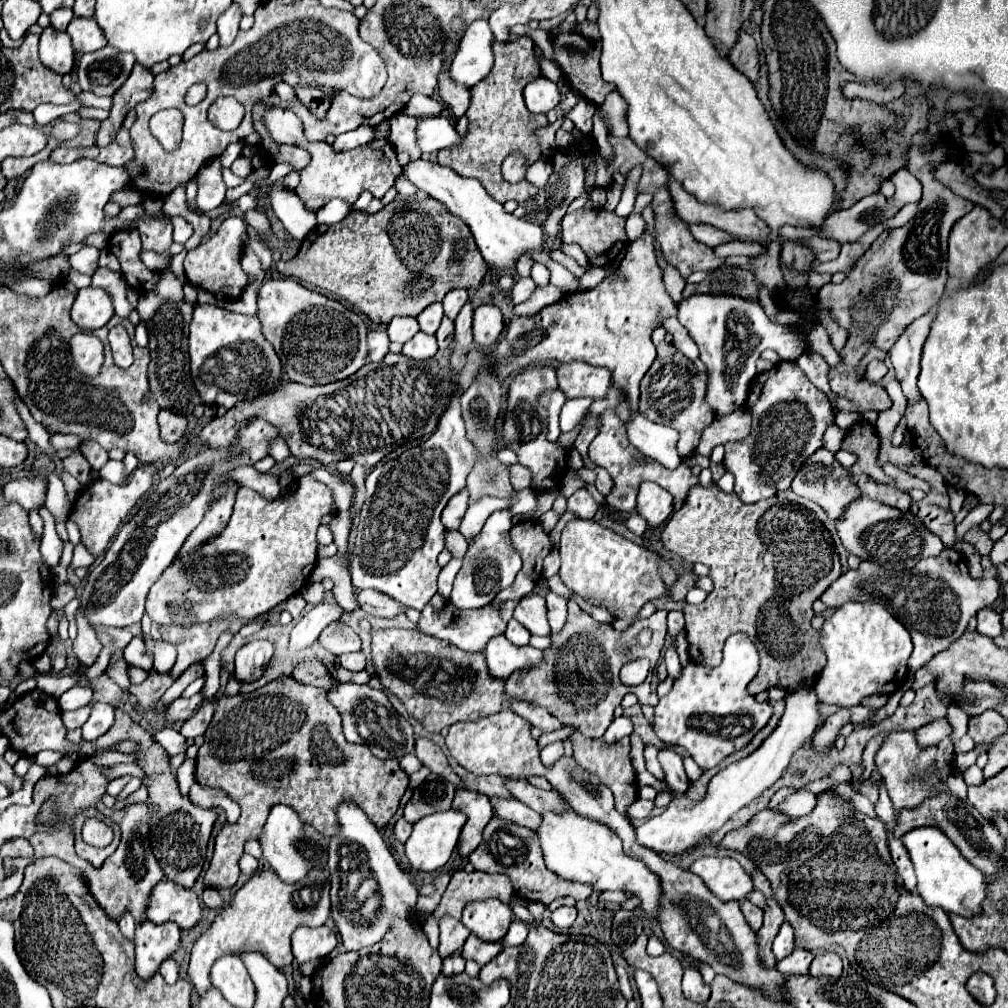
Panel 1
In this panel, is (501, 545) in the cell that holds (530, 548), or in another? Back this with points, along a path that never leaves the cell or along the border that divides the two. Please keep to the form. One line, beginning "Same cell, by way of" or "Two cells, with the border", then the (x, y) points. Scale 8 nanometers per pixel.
Two cells, with the border (494, 603), (497, 594), (513, 584), (519, 570), (522, 568), (521, 555), (518, 553), (515, 545), (512, 544), (509, 534), (514, 525)

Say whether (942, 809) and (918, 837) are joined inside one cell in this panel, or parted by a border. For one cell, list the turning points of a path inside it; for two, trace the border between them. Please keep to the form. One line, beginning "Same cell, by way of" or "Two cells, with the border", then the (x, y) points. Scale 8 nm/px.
Two cells, with the border (900, 837), (909, 832), (909, 830), (913, 830), (913, 828), (932, 826), (940, 828), (941, 832), (944, 832), (949, 837), (949, 840), (959, 851)

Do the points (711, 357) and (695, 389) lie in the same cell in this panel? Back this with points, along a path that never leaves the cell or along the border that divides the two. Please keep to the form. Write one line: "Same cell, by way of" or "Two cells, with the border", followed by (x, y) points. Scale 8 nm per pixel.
Two cells, with the border (706, 373), (708, 376), (708, 380), (705, 400), (706, 403), (713, 409), (713, 412), (716, 414), (716, 417)

